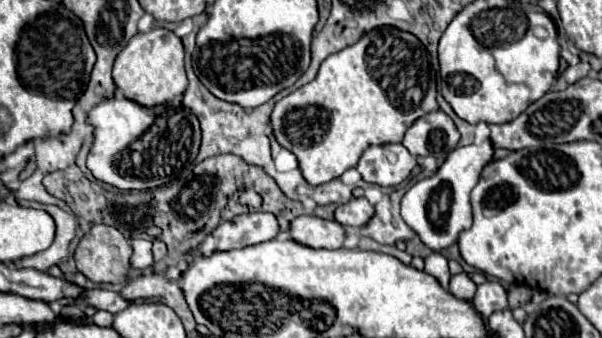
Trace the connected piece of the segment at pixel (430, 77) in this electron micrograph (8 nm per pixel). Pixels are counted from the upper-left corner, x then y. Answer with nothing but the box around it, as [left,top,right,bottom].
[270,26,438,186]

